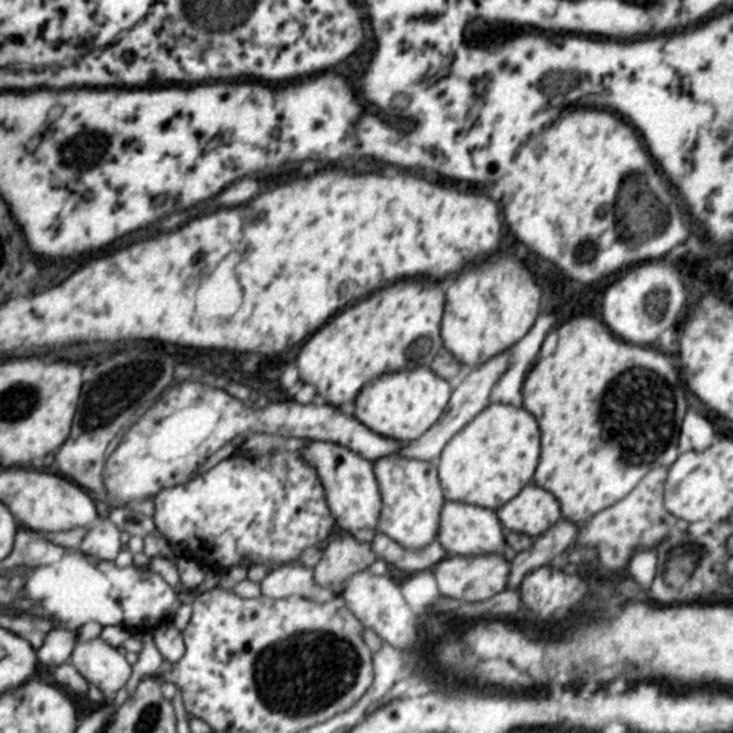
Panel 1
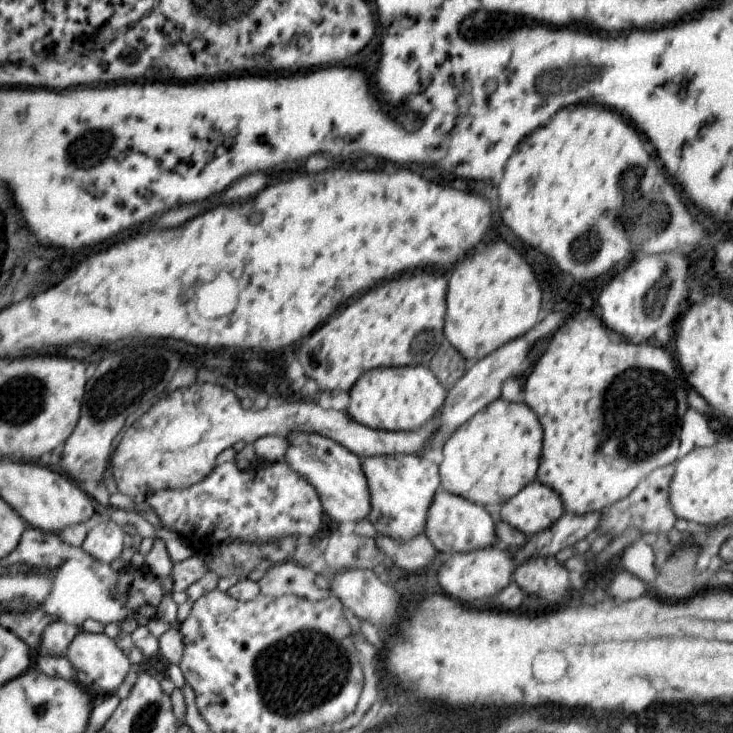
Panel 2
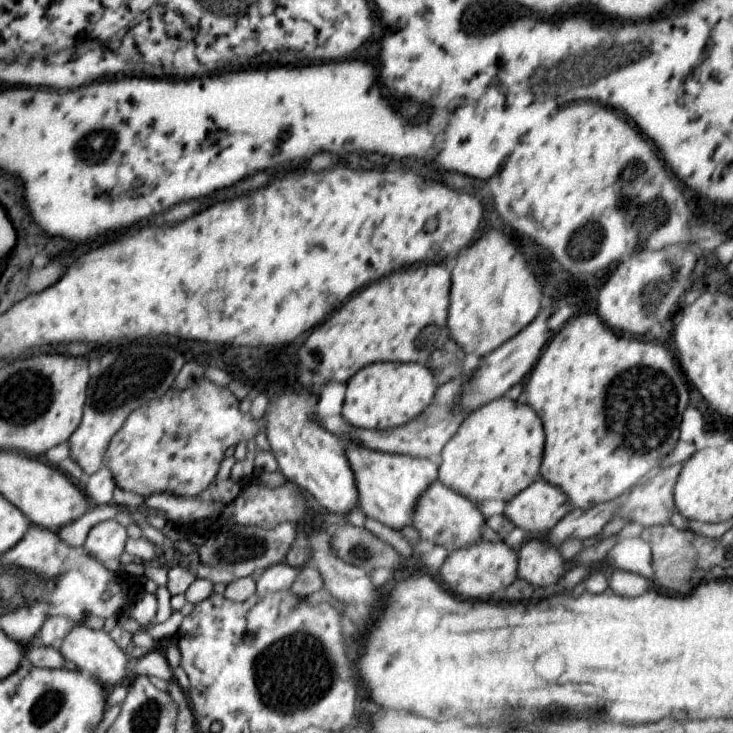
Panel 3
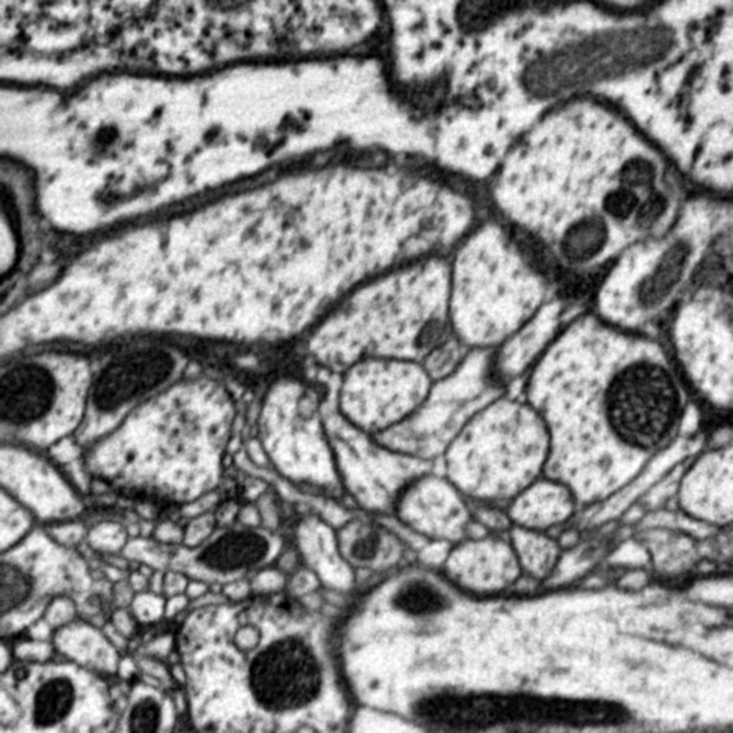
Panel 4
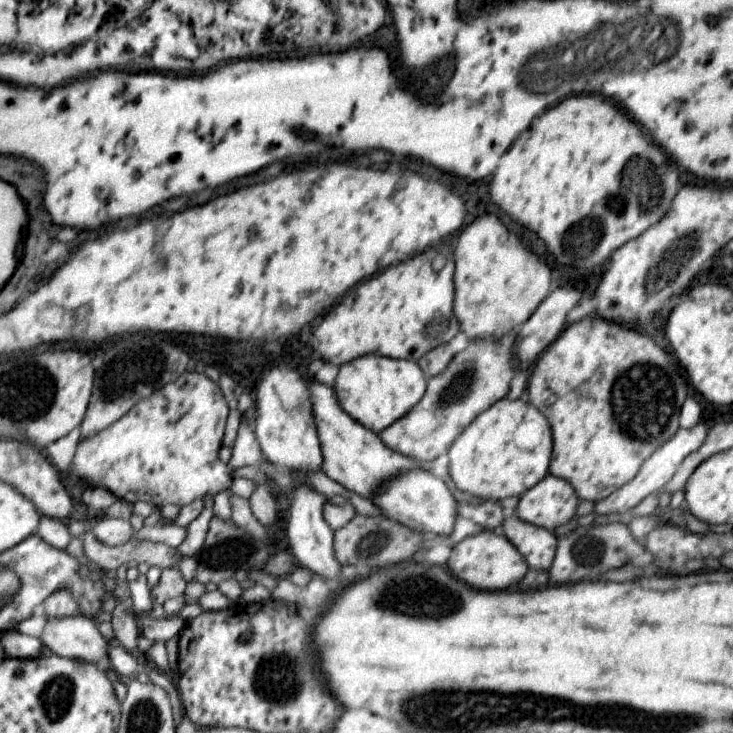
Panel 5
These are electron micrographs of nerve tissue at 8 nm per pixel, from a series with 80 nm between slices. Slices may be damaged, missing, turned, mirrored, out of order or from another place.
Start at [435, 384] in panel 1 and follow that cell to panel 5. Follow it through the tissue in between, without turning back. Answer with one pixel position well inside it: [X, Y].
[375, 391]

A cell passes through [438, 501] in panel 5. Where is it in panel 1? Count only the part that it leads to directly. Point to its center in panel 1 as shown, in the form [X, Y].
[468, 530]

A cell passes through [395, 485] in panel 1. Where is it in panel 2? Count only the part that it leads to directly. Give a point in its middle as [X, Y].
[402, 486]

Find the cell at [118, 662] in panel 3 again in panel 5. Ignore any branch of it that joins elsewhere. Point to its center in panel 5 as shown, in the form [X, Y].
[76, 637]

